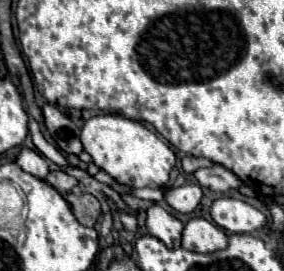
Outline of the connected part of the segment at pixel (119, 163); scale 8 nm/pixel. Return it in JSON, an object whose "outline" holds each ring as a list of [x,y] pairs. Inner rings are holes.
{"outline":[[[97,114],[85,120],[81,128],[81,142],[101,170],[111,174],[117,182],[129,184],[133,188],[163,188],[169,182],[169,174],[175,166],[173,150],[155,132],[141,122],[121,116]]]}

